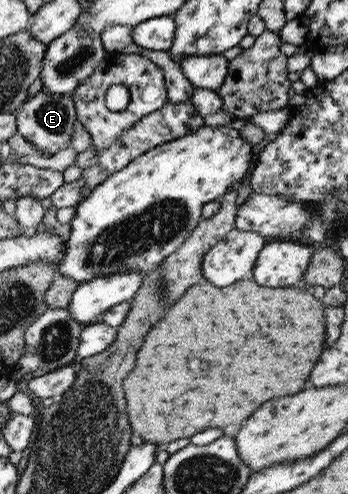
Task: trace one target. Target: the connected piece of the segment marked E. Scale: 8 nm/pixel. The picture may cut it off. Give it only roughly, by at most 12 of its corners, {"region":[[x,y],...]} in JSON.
{"region":[[38,91],[16,111],[16,133],[43,156],[68,146],[69,94]]}

